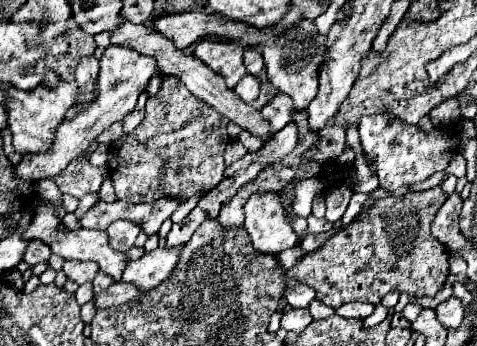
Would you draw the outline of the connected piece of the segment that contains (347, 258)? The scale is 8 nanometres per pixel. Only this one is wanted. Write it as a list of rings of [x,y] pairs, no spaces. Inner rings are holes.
[[[441,186],[425,192],[381,198],[373,208],[361,212],[319,250],[305,254],[303,260],[285,274],[285,278],[293,276],[315,288],[317,298],[331,308],[339,308],[345,302],[369,302],[379,306],[383,296],[395,288],[411,292],[411,278],[427,278],[427,294],[435,296],[449,274],[449,250],[431,236],[429,226],[445,200],[447,194]],[[405,240],[413,246],[411,252],[405,250]]]

